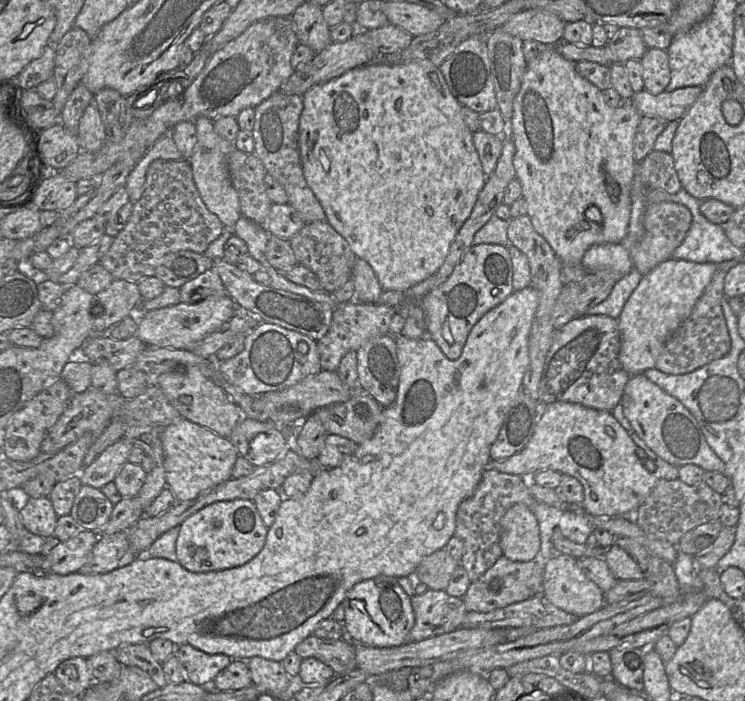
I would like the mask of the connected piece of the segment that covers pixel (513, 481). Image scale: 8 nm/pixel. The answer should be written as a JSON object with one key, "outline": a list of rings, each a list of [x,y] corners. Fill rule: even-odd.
{"outline":[[[485,469],[473,494],[458,506],[454,536],[463,542],[464,549],[459,562],[471,582],[490,569],[502,555],[500,528],[506,511],[516,503],[531,507],[537,502],[529,492],[527,481],[529,480],[521,476]]]}

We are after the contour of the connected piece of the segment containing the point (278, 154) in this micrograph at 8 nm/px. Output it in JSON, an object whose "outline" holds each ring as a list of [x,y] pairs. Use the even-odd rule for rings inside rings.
{"outline":[[[276,91],[254,108],[254,126],[251,132],[254,140],[253,153],[262,162],[267,174],[273,177],[288,196],[293,207],[305,224],[324,221],[325,213],[319,201],[308,187],[301,168],[298,149],[298,124],[303,110],[302,97]]]}

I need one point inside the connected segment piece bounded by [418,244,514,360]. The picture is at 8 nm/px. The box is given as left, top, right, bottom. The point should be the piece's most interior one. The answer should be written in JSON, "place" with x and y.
{"place":[451,310]}

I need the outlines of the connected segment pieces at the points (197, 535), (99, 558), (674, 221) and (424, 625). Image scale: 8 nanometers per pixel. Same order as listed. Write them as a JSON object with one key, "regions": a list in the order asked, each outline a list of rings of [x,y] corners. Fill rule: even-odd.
{"regions":[[[[252,500],[214,502],[186,518],[179,526],[175,545],[177,562],[193,573],[241,566],[261,551],[267,530]]],[[[124,531],[99,535],[90,560],[79,570],[82,574],[104,574],[122,568],[137,558]]],[[[671,201],[648,203],[644,212],[644,233],[641,239],[630,248],[633,268],[644,275],[671,258],[675,249],[684,240],[691,220],[690,210],[682,204]]],[[[428,589],[421,595],[412,596],[411,604],[415,616],[415,622],[407,635],[406,643],[419,642],[429,637],[453,632],[460,628],[464,616],[467,613],[462,598],[450,596],[445,590],[437,591]]]]}

